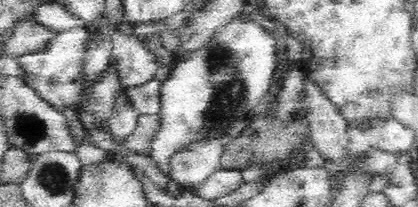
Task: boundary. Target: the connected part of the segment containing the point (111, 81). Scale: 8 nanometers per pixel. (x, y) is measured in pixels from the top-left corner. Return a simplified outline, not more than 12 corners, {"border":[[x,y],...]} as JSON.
{"border":[[116,68],[91,91],[80,113],[86,140],[114,152],[106,123],[122,89]]}

